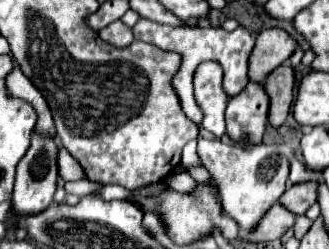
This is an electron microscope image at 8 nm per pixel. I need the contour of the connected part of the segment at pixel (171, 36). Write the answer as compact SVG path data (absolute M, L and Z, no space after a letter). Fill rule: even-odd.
M140 19L134 29L134 39L136 41L144 41L150 45L156 45L158 49L164 51L174 51L178 55L182 55L182 63L178 67L178 71L172 77L172 87L180 99L180 107L184 111L184 115L188 119L192 119L194 123L202 121L202 111L194 105L194 89L192 89L192 75L196 65L200 65L202 61L218 61L224 69L224 73L228 73L228 85L224 85L226 93L232 97L234 93L240 93L246 83L248 83L248 55L250 49L254 47L254 37L244 29L244 27L236 27L234 31L224 31L224 29L202 29L202 27L170 27L170 25L160 25L154 21L146 21Z

